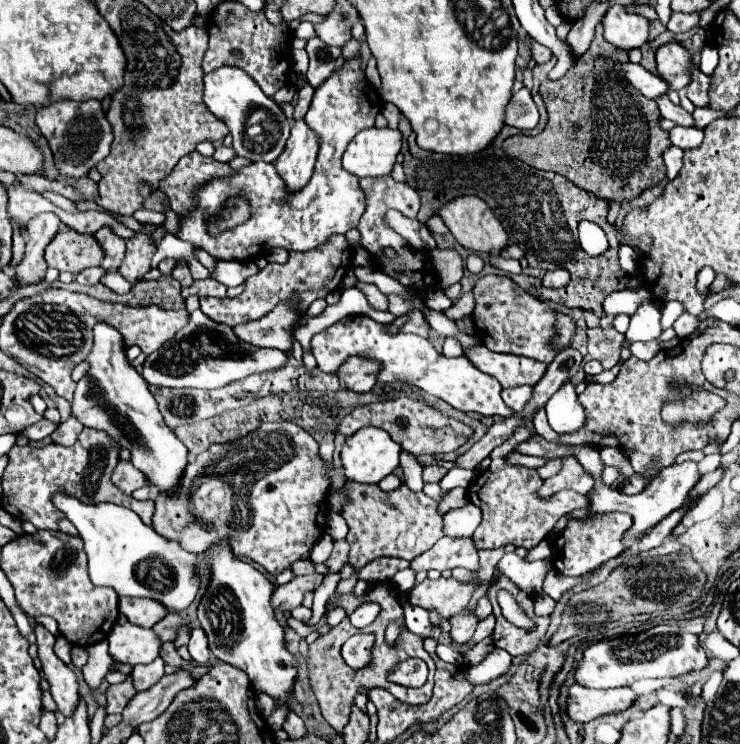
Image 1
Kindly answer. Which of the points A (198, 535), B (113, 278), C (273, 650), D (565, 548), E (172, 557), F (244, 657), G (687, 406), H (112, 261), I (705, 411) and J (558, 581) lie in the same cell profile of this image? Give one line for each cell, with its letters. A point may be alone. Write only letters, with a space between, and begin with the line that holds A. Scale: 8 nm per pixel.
A
B
C F
D
E
G I
H
J

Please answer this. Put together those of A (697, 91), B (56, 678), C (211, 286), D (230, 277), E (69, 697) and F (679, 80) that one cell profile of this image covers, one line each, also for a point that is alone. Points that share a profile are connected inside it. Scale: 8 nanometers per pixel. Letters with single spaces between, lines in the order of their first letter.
A
B E
C
D
F

